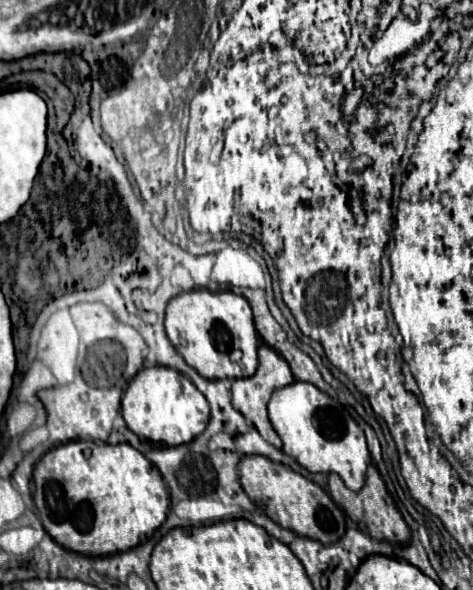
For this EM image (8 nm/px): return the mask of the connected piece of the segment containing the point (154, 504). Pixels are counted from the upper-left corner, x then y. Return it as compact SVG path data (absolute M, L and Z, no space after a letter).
M70 441L48 451L34 469L34 503L48 535L64 549L102 557L128 551L144 543L164 523L170 509L170 493L160 471L128 443L94 445L92 441Z

